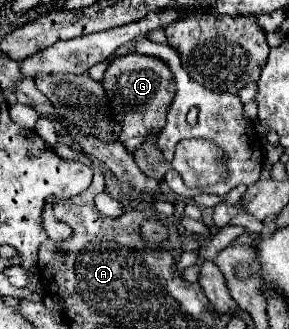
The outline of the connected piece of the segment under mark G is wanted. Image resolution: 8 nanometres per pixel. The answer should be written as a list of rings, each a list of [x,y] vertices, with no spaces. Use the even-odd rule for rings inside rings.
[[[140,53],[116,57],[104,73],[102,87],[110,97],[116,121],[124,125],[124,135],[120,135],[120,141],[126,145],[128,151],[140,147],[152,129],[162,129],[166,125],[166,113],[172,97],[176,95],[176,85],[172,71],[158,57],[148,57]]]

